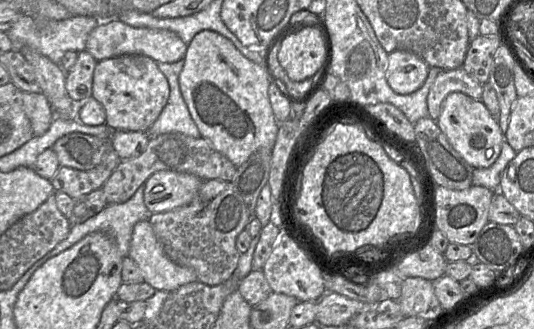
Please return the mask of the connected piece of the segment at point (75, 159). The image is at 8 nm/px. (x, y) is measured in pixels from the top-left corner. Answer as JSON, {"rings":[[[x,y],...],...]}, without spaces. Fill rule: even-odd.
{"rings":[[[74,132],[57,140],[52,149],[57,155],[60,166],[87,171],[101,162],[110,145],[112,145],[111,135],[99,138]]]}

